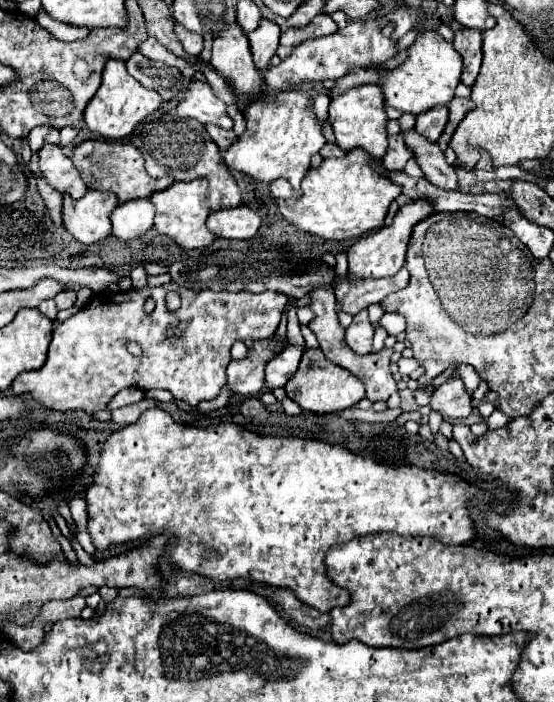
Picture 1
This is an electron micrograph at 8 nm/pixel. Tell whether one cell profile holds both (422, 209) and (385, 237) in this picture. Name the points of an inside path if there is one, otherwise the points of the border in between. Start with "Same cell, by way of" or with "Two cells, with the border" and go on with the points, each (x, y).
Same cell, by way of (402, 226)

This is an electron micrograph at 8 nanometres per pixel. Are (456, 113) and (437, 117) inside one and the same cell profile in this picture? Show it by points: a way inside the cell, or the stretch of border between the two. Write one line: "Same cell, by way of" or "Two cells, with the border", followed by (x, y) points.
Two cells, with the border (437, 142), (439, 140), (439, 137), (443, 134), (443, 131), (445, 130), (448, 121), (448, 104)

